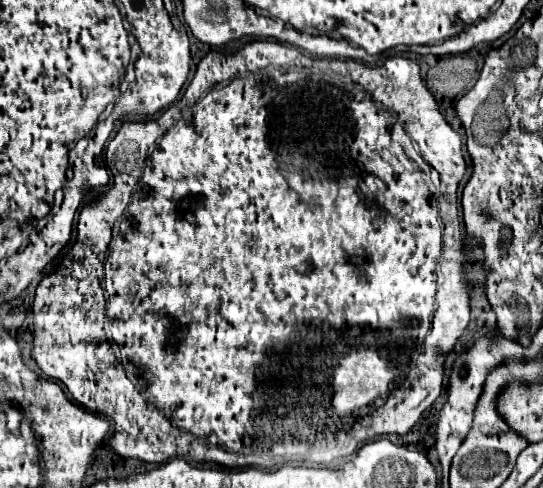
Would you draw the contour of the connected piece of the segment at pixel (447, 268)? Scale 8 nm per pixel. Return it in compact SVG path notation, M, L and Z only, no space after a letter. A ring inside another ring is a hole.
M254 40L254 42L246 42L238 52L230 52L230 54L208 52L200 60L198 70L196 70L192 82L188 84L184 96L176 104L172 104L166 112L162 112L158 118L148 118L146 132L144 132L144 124L132 124L132 130L130 128L124 130L124 124L122 124L120 134L116 134L116 136L124 136L124 140L114 138L112 144L108 144L106 164L108 166L126 166L126 172L118 172L114 168L112 170L112 176L114 176L112 188L106 190L96 202L82 208L80 220L78 220L78 236L76 236L74 246L58 262L56 270L39 283L32 304L34 315L32 358L36 360L38 368L44 372L45 376L64 384L78 404L82 404L90 412L104 414L114 422L114 432L108 442L108 446L114 454L118 454L122 458L138 458L138 460L146 460L146 462L154 462L154 464L168 462L170 458L192 458L194 462L214 462L214 464L220 464L226 468L242 468L242 466L272 468L274 464L286 464L286 462L312 462L312 464L326 466L336 458L354 454L360 448L360 442L368 442L370 438L373 441L390 434L406 434L418 422L422 412L426 408L430 408L432 402L440 396L446 354L452 350L458 336L468 326L472 284L464 278L464 266L470 262L470 258L464 252L464 236L462 236L464 228L460 222L457 198L458 184L460 184L462 176L466 174L466 162L462 158L462 138L460 138L458 130L454 130L446 122L446 118L440 114L438 102L434 100L430 90L424 86L422 76L420 76L420 66L416 62L412 62L410 58L394 56L394 58L388 58L384 62L384 66L371 68L354 60L310 58L292 46L282 46L282 44L270 42L270 40ZM152 128L162 128L162 132L158 132L154 136L154 140L152 140Z

